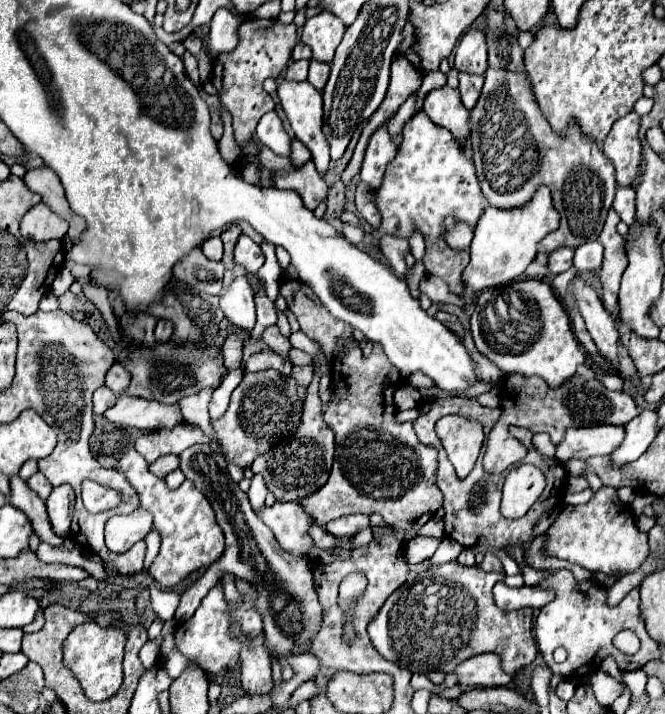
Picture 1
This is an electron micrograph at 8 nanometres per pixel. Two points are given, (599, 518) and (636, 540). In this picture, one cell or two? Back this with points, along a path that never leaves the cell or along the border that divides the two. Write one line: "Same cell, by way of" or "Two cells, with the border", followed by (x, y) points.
Same cell, by way of (616, 536)

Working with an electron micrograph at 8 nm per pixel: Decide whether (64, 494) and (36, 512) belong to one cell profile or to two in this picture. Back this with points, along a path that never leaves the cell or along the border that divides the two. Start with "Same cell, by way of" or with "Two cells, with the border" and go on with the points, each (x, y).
Two cells, with the border (45, 500), (47, 512), (54, 533), (58, 534), (59, 536), (65, 534), (69, 535)

